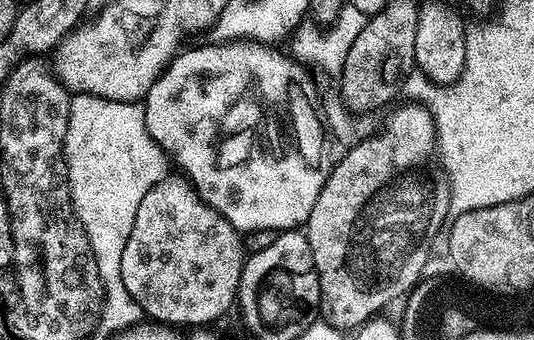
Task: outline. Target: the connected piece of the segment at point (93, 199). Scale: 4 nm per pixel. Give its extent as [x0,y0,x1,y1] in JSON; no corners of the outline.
[65,94,169,320]

